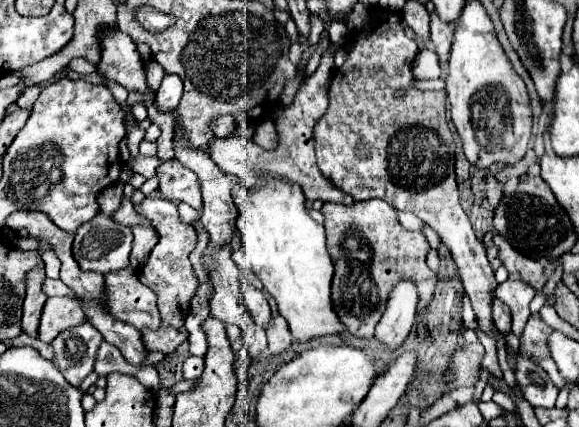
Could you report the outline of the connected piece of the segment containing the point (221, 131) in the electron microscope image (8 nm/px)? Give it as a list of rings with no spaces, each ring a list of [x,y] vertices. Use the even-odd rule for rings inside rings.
[[[220,117],[212,123],[212,129],[214,129],[214,135],[216,137],[228,137],[236,131],[236,125],[234,125],[234,119],[232,117]]]

